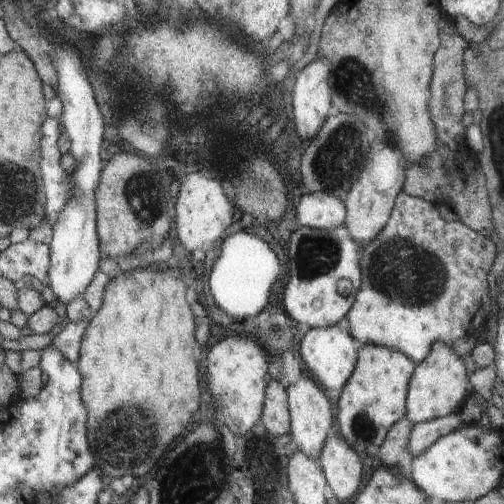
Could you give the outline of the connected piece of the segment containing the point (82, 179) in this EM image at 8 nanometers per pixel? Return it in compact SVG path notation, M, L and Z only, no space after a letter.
M56 42L52 46L52 54L49 54L49 62L57 73L56 97L64 107L61 118L64 130L72 143L69 153L76 161L76 169L69 176L75 197L57 215L52 226L52 238L50 238L52 242L49 245L51 251L49 284L57 297L57 302L62 301L67 306L75 297L83 296L88 284L96 277L102 259L100 236L97 235L97 190L98 178L101 178L100 170L102 170L100 144L102 144L104 126L78 52L68 44Z

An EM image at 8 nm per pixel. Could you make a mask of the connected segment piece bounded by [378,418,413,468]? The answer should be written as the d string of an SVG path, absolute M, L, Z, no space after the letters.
M402 418L388 430L386 439L382 442L378 453L379 458L386 466L393 468L399 466L400 454L409 448L412 429L412 424L406 418Z

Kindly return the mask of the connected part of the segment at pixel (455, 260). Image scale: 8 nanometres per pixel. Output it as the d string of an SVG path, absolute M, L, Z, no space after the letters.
M401 191L395 199L390 219L381 234L360 248L360 289L347 313L351 338L362 345L375 345L401 353L412 363L423 362L435 343L451 347L455 340L480 336L486 340L487 323L502 312L490 296L488 274L497 250L490 237L465 226L459 219L446 222L440 217L438 204Z

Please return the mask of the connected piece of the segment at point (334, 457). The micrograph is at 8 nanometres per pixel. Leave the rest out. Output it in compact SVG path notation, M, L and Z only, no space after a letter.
M328 436L319 457L326 483L341 503L353 500L362 477L358 454L340 437Z

